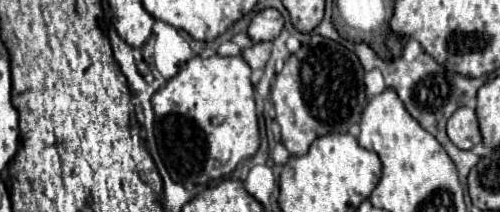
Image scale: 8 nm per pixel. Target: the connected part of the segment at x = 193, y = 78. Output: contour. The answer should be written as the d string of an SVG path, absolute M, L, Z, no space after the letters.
M194 56L154 94L156 142L174 182L208 184L230 174L260 146L254 86L248 62L238 56Z

